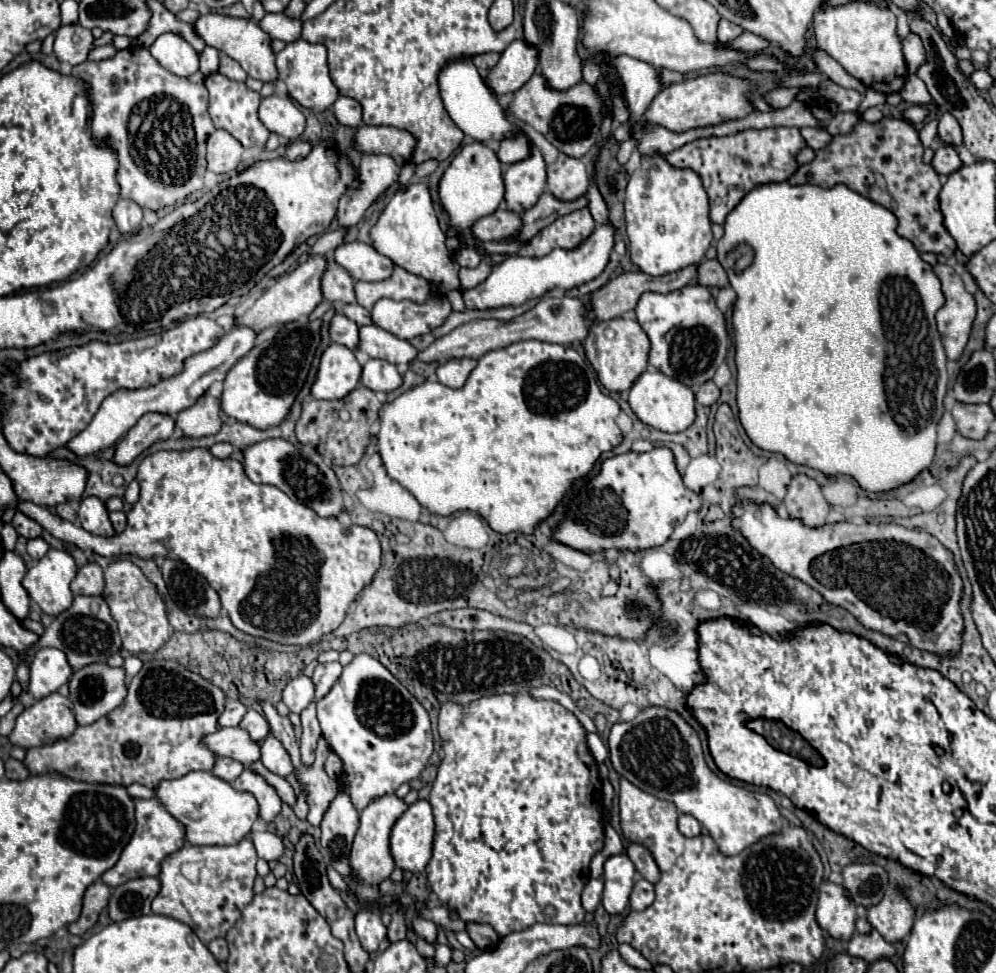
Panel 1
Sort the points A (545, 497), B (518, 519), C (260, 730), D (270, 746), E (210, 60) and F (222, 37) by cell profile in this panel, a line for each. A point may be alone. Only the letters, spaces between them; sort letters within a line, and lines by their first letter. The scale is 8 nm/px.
A B
C
D
E
F

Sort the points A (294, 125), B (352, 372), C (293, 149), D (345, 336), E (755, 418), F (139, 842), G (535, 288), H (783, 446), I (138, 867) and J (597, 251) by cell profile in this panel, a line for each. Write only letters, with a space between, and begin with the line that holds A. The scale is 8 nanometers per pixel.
A
B
C
D
E H
F I
G J

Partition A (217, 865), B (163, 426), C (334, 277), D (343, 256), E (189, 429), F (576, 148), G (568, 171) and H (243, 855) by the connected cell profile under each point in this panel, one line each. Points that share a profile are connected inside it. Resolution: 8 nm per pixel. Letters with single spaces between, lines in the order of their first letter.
A H
B
C
D
E
F
G

